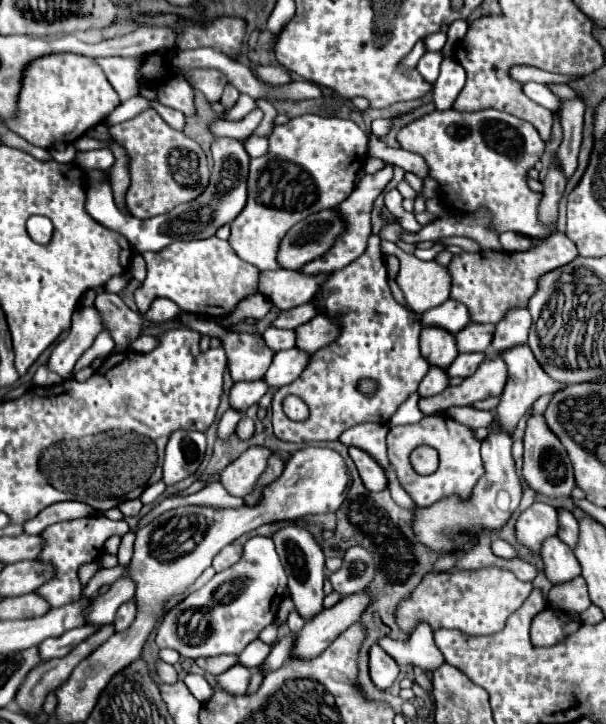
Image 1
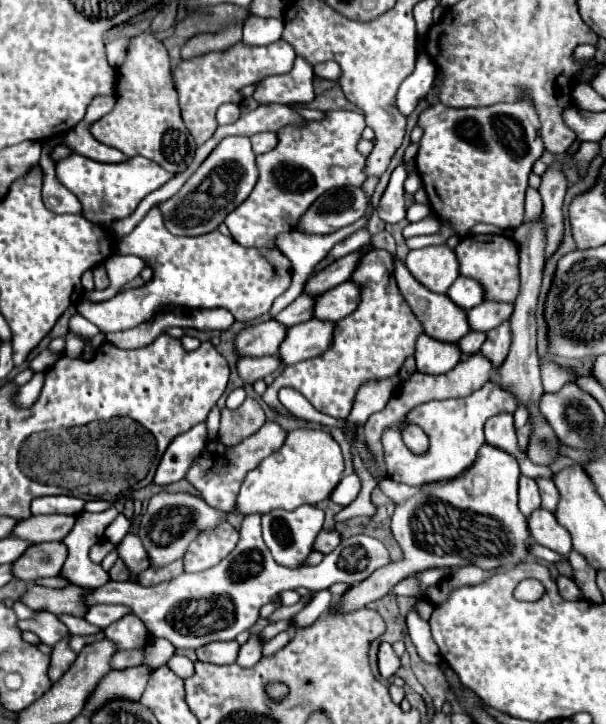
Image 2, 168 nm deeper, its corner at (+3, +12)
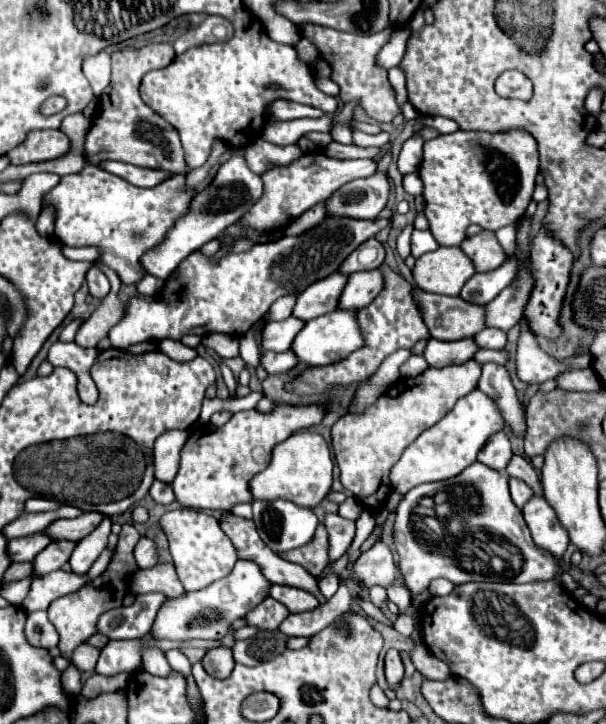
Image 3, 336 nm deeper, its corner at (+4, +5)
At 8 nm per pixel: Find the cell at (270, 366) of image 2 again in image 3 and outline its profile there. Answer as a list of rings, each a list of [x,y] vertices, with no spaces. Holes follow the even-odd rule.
[[[265,351],[261,355],[261,367],[271,375],[271,373],[283,373],[289,371],[291,367],[297,365],[297,357],[293,351],[285,351],[285,353],[273,353],[273,351]]]

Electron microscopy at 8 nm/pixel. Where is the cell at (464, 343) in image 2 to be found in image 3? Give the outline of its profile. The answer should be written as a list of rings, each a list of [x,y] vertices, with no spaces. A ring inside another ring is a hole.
[[[487,327],[487,329],[479,331],[473,339],[481,349],[503,349],[505,341],[507,341],[507,333]]]

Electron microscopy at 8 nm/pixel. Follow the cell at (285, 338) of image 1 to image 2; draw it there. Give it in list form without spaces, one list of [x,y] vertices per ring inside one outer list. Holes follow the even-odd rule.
[[[302,292],[290,306],[286,306],[286,308],[276,316],[276,320],[280,320],[280,324],[284,324],[286,328],[310,320],[310,318],[312,318],[312,312],[314,312],[316,298],[318,298],[318,296],[314,296],[314,294]]]

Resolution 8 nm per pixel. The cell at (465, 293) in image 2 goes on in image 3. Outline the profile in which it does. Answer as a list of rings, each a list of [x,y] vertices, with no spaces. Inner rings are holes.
[[[509,257],[499,269],[489,271],[489,273],[473,275],[465,283],[459,297],[463,301],[471,301],[471,303],[477,303],[477,305],[487,305],[513,281],[515,269],[517,269],[517,261],[515,261],[515,257]]]

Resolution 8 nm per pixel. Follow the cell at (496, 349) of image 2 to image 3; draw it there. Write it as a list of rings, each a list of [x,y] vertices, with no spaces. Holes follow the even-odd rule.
[[[485,363],[477,389],[491,395],[491,399],[495,399],[499,403],[499,409],[501,409],[505,421],[513,427],[513,433],[525,433],[523,409],[515,395],[515,387],[509,379],[509,373],[503,365]]]

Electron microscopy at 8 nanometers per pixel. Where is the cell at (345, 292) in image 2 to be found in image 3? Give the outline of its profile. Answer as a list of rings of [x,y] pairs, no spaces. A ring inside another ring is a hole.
[[[379,269],[359,271],[355,275],[349,275],[343,295],[339,297],[337,309],[345,309],[345,311],[363,309],[381,293],[381,289],[383,289],[383,277]]]

